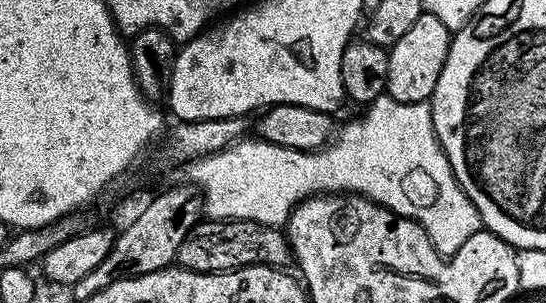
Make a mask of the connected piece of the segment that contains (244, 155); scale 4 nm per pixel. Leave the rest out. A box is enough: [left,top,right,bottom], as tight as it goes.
[188,94,483,258]

